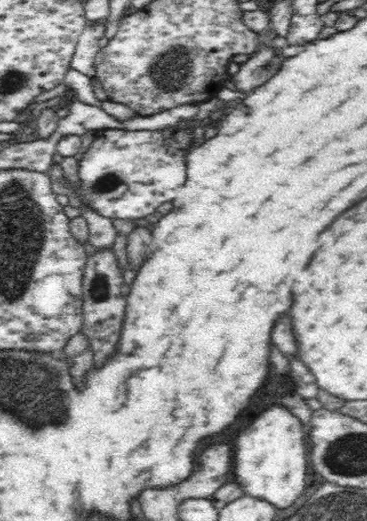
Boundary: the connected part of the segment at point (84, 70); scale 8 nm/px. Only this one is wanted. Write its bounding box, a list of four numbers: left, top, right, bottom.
[70,24,103,77]

